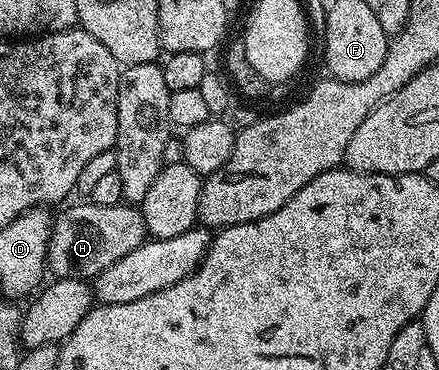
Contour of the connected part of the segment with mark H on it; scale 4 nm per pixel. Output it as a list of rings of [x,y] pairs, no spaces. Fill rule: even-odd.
[[[82,200],[79,206],[67,205],[62,215],[57,215],[50,239],[50,251],[46,254],[49,273],[55,279],[97,278],[108,264],[116,264],[128,256],[132,248],[140,248],[148,235],[142,224],[142,212],[137,205],[101,206],[89,200]]]

